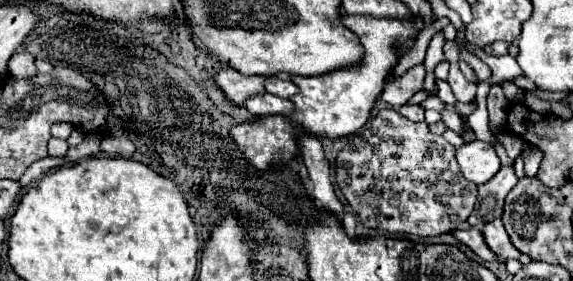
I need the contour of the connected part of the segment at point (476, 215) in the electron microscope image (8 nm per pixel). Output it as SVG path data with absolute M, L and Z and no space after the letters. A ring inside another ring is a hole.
M502 166L490 182L478 186L480 190L478 202L474 206L474 212L468 218L468 224L482 228L486 222L492 222L494 218L498 218L502 214L504 198L516 182L518 182L518 176L514 172L514 166Z

